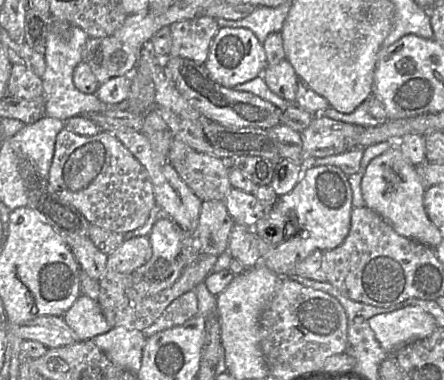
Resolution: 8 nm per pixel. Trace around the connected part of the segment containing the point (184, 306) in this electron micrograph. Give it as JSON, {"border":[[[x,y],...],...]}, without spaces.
{"border":[[[191,290],[173,300],[160,317],[142,333],[149,338],[163,330],[183,325],[196,314],[198,314],[197,296],[194,290]]]}

